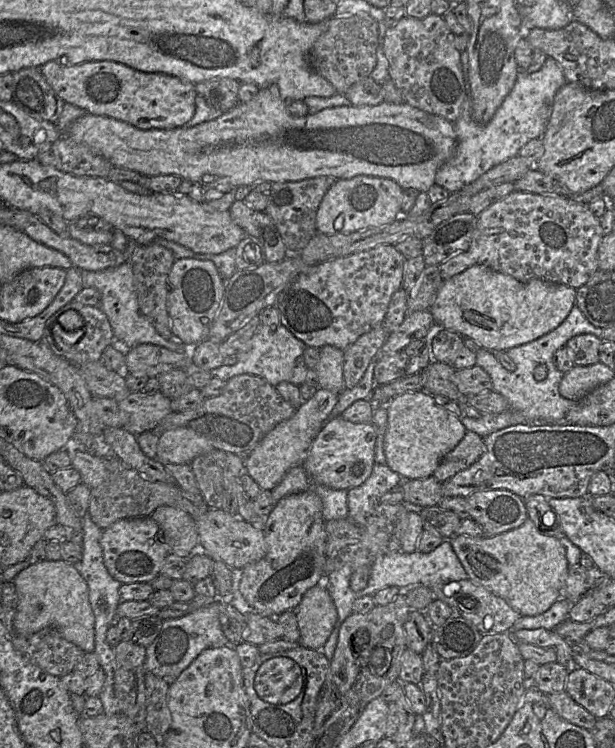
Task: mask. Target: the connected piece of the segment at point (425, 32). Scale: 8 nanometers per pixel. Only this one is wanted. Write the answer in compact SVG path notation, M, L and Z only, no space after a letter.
M430 13L424 18L414 18L405 15L397 24L387 28L383 41L383 51L388 62L389 77L406 103L427 113L444 118L451 123L458 119L465 100L461 52L455 47L452 33L442 16Z

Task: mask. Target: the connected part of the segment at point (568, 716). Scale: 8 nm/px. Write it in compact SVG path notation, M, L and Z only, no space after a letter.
M566 691L547 695L547 705L562 719L581 728L591 730L596 718L576 703Z

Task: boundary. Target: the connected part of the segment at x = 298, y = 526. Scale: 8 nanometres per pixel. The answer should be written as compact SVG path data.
M312 492L295 493L282 497L273 506L262 527L264 555L256 562L233 570L232 605L241 613L276 617L293 610L304 592L318 584L322 586L324 576L325 529L318 497Z

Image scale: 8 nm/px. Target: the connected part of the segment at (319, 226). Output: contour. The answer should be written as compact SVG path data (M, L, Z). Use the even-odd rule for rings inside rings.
M357 175L350 179L337 179L328 188L316 210L315 231L333 234L388 224L402 214L401 199L402 188L390 178Z

